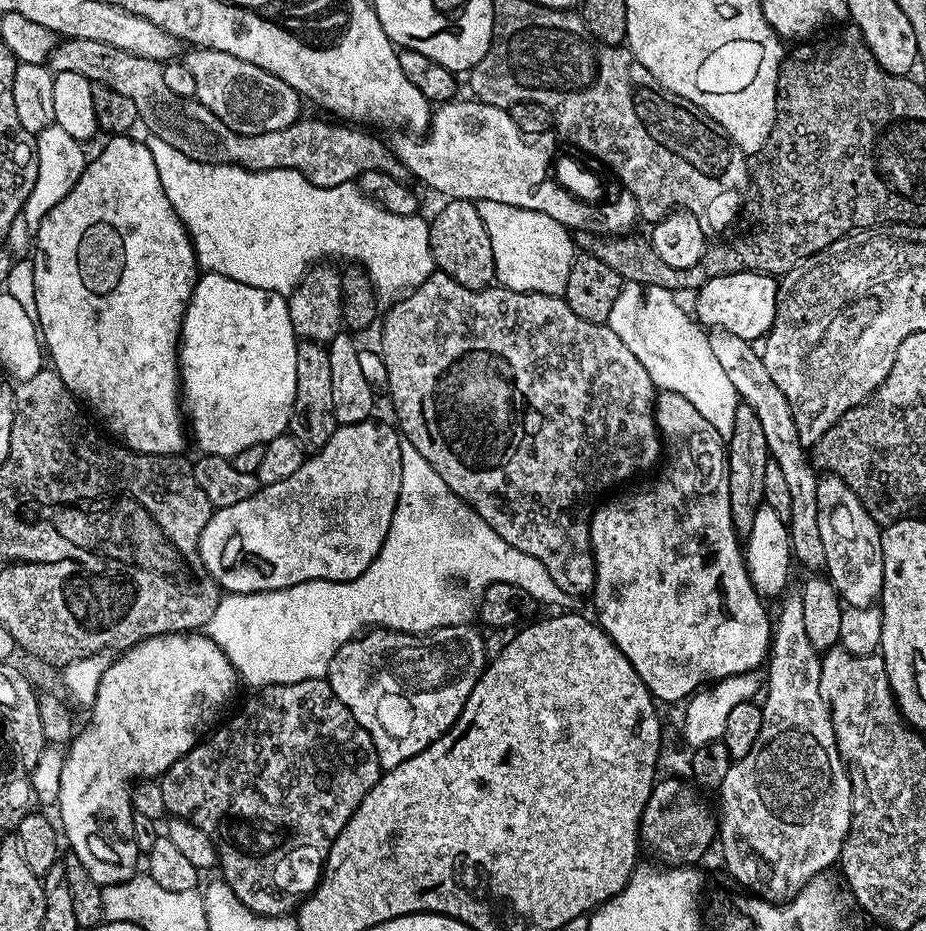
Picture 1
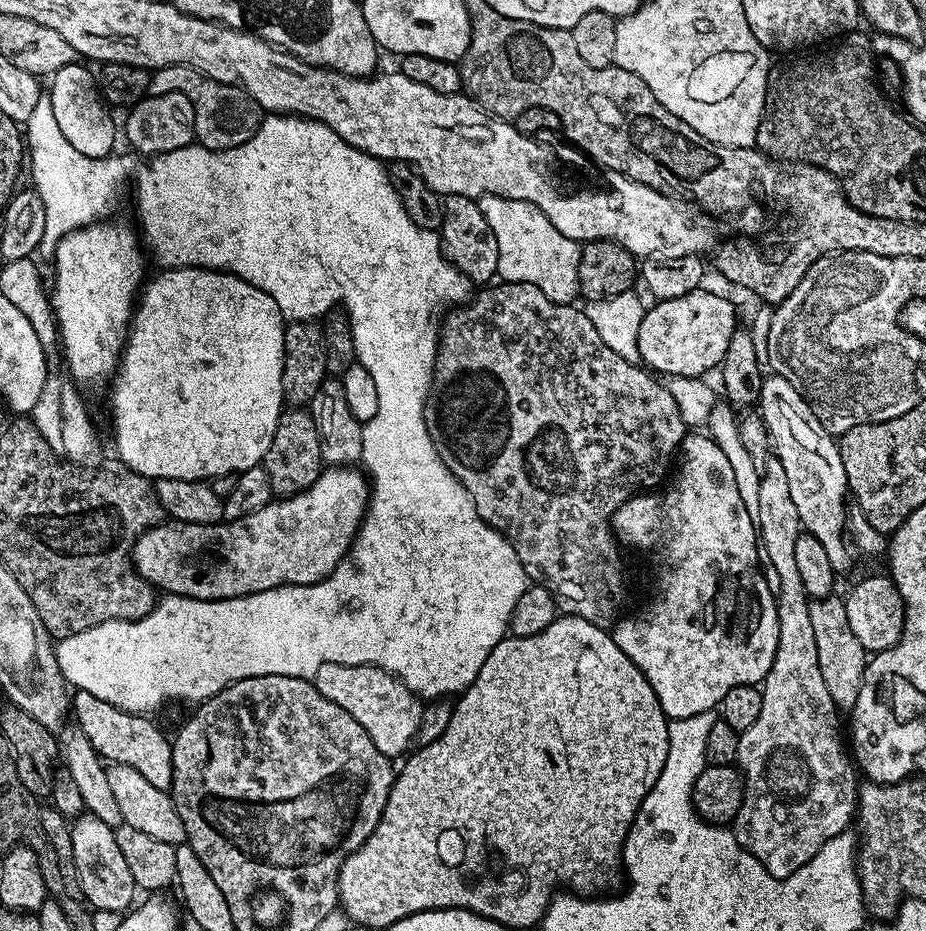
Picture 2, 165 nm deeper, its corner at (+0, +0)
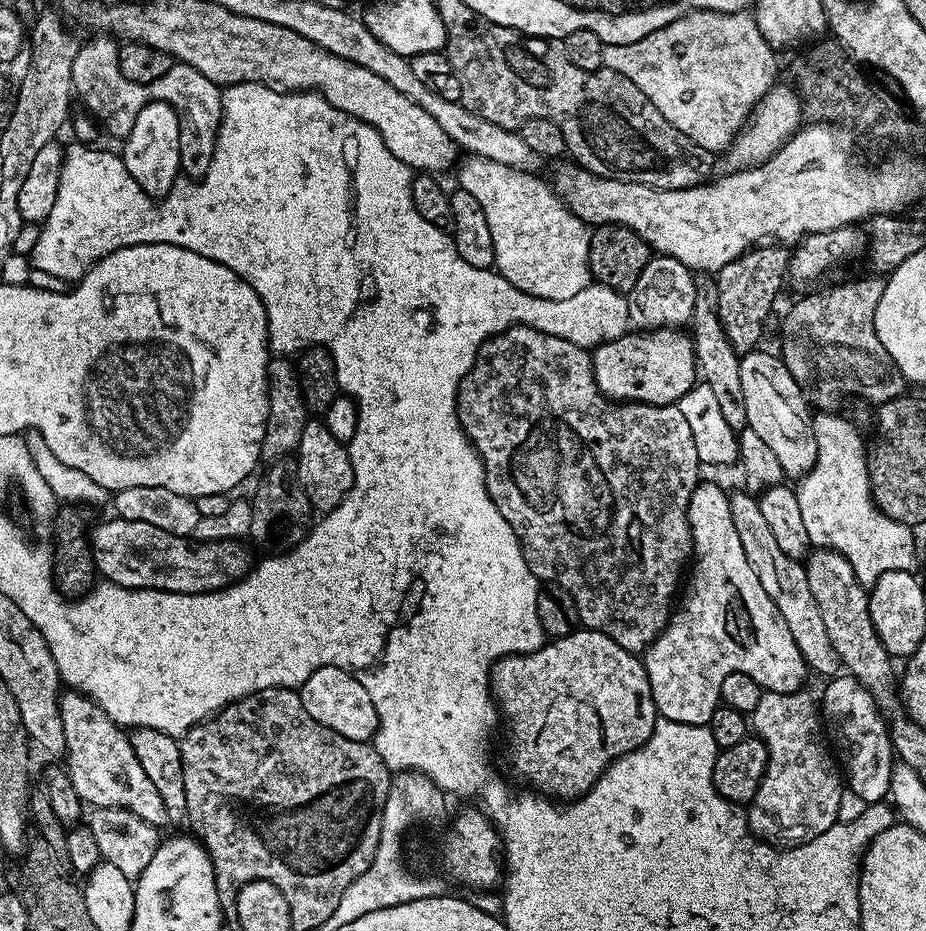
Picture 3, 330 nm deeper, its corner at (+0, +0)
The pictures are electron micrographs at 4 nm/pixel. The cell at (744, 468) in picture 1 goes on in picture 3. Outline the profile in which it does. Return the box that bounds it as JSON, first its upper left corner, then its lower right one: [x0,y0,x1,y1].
[715,246,790,354]

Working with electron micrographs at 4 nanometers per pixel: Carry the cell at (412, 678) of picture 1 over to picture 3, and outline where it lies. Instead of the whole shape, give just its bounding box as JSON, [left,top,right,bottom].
[298,666,380,742]

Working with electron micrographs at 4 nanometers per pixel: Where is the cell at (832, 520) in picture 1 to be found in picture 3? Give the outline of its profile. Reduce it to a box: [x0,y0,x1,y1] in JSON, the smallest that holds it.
[740,350,818,482]

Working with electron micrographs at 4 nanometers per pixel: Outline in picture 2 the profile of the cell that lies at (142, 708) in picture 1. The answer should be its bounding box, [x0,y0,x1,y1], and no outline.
[70,814,138,914]

